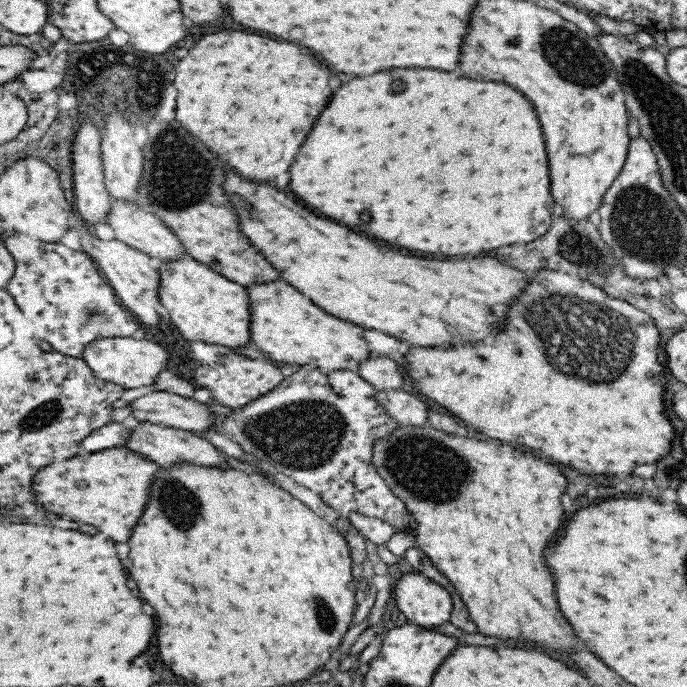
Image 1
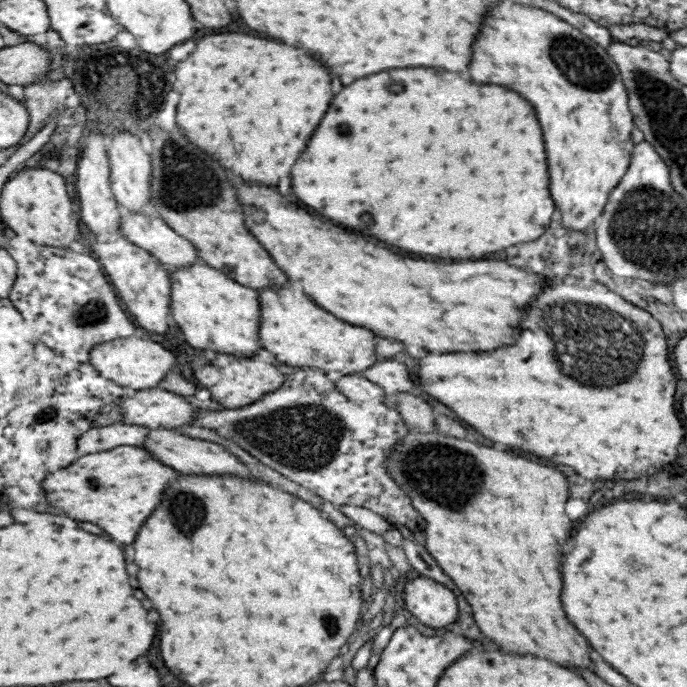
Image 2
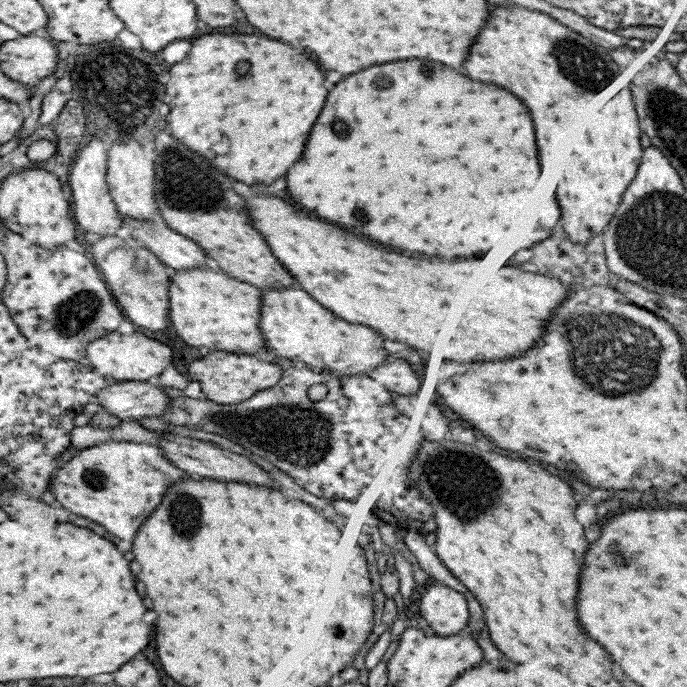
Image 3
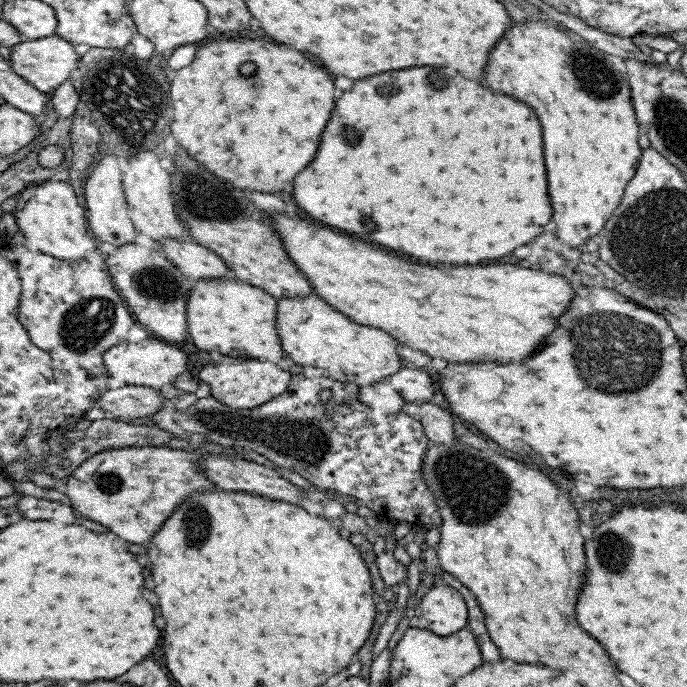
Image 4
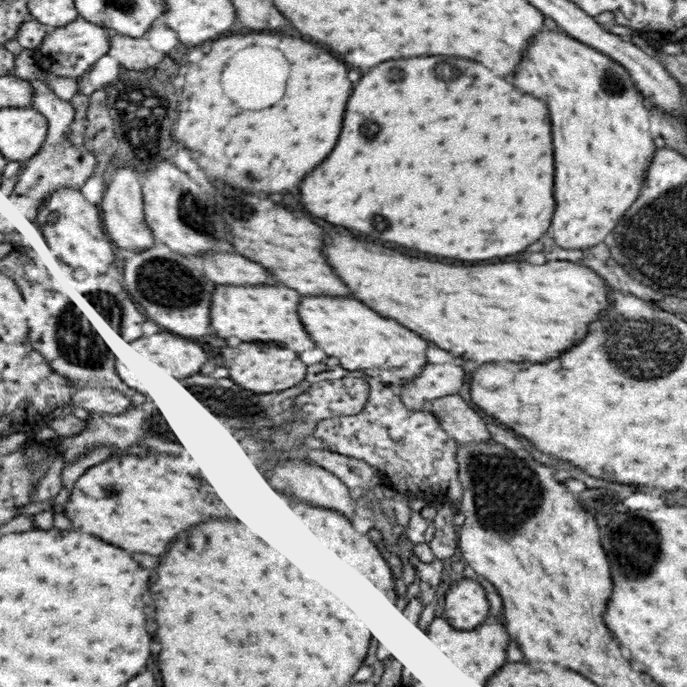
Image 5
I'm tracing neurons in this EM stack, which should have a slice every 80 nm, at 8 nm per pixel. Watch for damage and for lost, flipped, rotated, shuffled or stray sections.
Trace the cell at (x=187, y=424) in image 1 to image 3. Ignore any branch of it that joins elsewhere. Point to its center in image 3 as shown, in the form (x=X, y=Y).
(x=129, y=400)

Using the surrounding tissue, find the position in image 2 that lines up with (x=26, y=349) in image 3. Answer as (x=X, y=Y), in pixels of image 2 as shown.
(x=36, y=355)

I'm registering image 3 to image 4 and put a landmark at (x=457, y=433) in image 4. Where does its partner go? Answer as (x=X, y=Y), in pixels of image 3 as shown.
(x=460, y=435)

